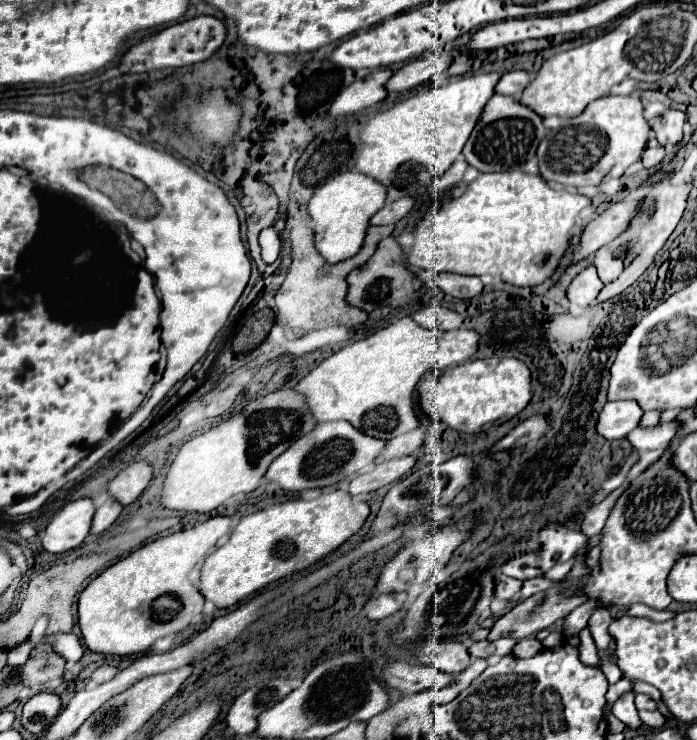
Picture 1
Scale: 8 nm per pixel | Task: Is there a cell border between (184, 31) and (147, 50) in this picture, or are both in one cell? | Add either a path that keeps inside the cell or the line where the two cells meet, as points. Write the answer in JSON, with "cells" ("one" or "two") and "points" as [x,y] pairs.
{"cells":"one","points":[[147,49]]}

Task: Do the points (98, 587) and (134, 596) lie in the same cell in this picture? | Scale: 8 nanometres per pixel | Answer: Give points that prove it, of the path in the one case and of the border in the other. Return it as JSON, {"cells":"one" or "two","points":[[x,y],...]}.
{"cells":"one","points":[[118,589]]}

